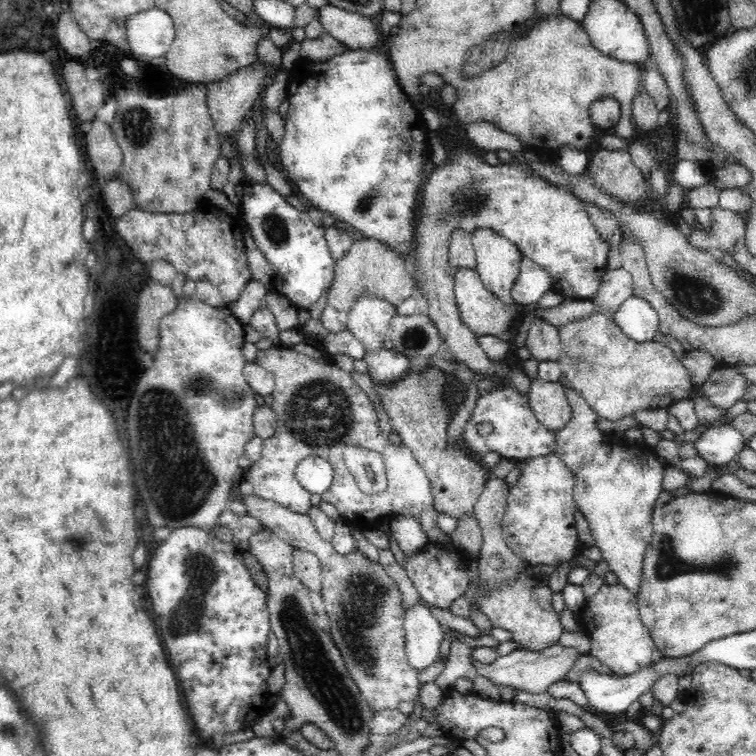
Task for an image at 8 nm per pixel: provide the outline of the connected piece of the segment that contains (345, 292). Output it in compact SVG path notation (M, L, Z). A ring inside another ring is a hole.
M364 238L354 242L348 254L336 262L336 278L332 292L328 294L328 304L332 304L336 312L348 312L352 308L352 300L362 294L362 290L378 298L386 298L386 302L390 302L394 308L404 304L404 300L410 296L418 296L416 278L410 264L406 262L406 256L378 238Z

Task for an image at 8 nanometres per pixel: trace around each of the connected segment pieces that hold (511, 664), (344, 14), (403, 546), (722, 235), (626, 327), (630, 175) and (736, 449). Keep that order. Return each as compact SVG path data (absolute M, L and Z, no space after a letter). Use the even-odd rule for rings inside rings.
M558 642L556 646L550 646L548 650L542 650L540 654L518 648L518 650L510 652L508 656L498 658L492 664L480 664L474 658L472 658L472 664L478 670L478 676L490 678L496 686L512 686L516 690L524 690L524 692L532 692L532 694L544 694L544 692L548 692L550 684L564 680L564 676L574 668L574 664L578 662L580 656L582 656L580 650L576 650L576 648L564 648Z
M328 4L318 8L318 20L322 22L324 32L346 44L350 50L372 50L382 42L382 32L376 24L358 12Z
M412 514L392 516L390 532L392 532L394 540L400 544L400 550L404 550L406 554L418 550L428 540L426 532L422 530L422 524Z
M718 206L712 210L712 224L714 226L710 230L710 236L716 242L712 242L710 248L714 248L714 254L720 254L720 252L734 254L736 240L746 234L746 222L742 214L730 212Z
M638 296L628 298L614 314L614 324L622 334L634 342L656 342L660 330L660 318L648 302Z
M594 150L586 174L606 196L626 204L644 200L644 176L626 150Z
M730 424L720 428L708 428L700 432L700 438L694 442L698 458L706 460L714 468L724 468L728 462L736 460L738 454L746 448L744 438Z

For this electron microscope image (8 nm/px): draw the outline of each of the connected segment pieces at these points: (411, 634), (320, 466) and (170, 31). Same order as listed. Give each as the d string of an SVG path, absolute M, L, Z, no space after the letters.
M410 606L406 610L406 654L410 660L410 666L414 666L418 672L438 662L438 652L442 644L442 632L444 626L438 624L438 620L430 614L426 606Z
M306 456L296 468L296 480L302 484L302 488L322 498L326 498L326 492L332 486L332 476L334 466L320 456Z
M158 6L138 12L130 20L126 20L124 26L130 44L128 50L136 60L152 60L158 56L166 56L176 38L176 26L172 16Z

